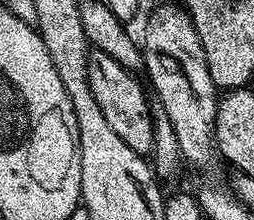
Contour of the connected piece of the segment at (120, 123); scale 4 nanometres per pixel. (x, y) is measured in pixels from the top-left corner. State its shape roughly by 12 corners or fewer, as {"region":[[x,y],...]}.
{"region":[[96,50],[89,87],[113,131],[152,152],[151,101],[137,75]]}

